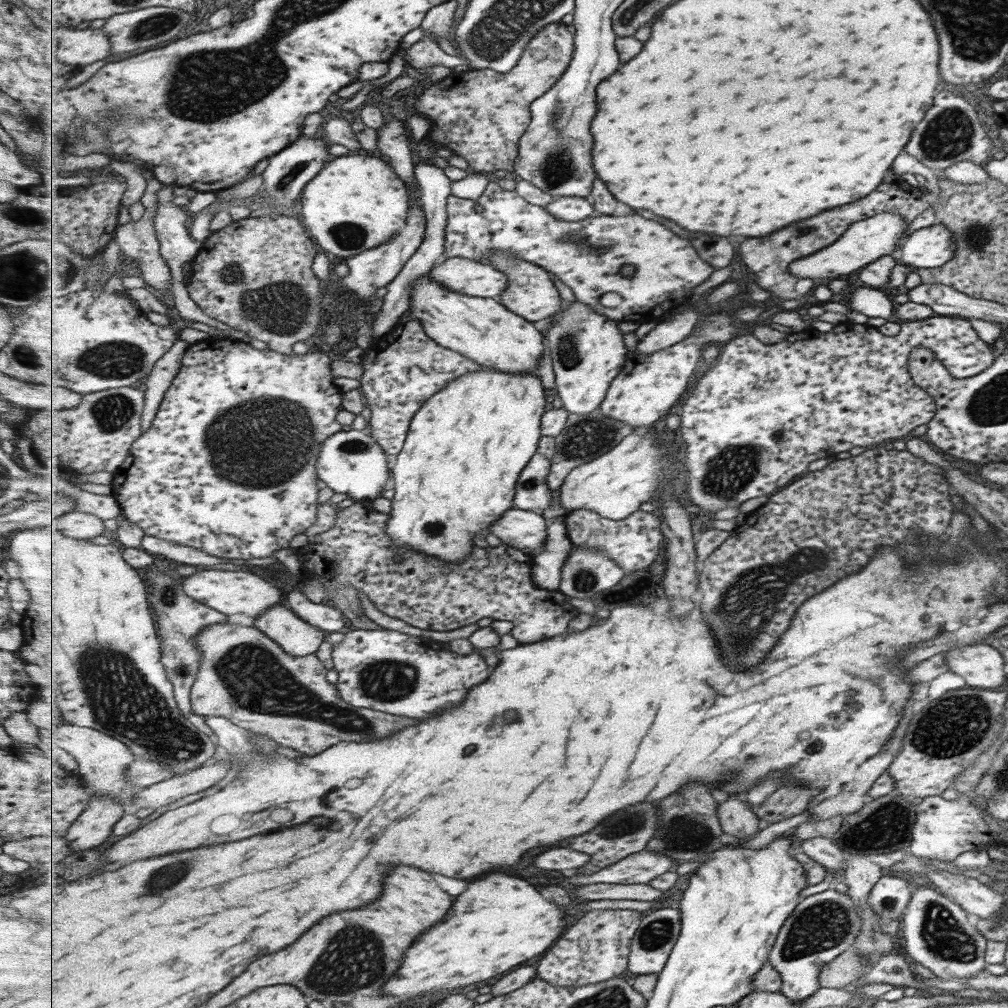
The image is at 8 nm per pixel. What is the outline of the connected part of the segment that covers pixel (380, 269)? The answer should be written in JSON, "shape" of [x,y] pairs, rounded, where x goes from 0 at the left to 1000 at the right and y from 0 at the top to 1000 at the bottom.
{"shape":[[[412,196],[408,199],[408,208],[405,212],[405,220],[401,230],[394,233],[389,239],[382,240],[381,243],[374,244],[369,248],[349,255],[342,261],[346,264],[347,271],[337,281],[342,285],[350,288],[356,298],[364,298],[371,294],[376,286],[380,286],[387,280],[393,278],[397,270],[405,263],[406,258],[414,251],[414,248],[422,240],[422,232],[424,232],[425,218],[420,208],[418,198]]]}

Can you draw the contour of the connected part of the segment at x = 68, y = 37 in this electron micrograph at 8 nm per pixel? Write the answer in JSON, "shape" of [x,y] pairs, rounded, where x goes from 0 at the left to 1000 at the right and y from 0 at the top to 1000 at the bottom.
{"shape":[[[60,28],[57,58],[78,67],[104,60],[111,53],[110,38],[102,28]]]}

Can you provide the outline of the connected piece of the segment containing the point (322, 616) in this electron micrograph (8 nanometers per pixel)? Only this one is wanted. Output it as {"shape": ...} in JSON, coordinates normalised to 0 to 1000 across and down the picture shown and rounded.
{"shape":[[[293,581],[291,586],[283,591],[282,598],[286,599],[301,615],[323,626],[324,629],[342,624],[340,609],[334,602],[309,596],[297,581]]]}

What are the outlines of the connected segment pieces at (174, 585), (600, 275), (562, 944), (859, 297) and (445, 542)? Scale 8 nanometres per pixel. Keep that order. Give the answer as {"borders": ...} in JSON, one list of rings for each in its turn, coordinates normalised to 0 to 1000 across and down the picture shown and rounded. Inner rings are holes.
{"borders":[[[[148,564],[147,577],[150,583],[152,575],[152,605],[156,609],[156,621],[159,625],[161,636],[163,637],[164,666],[167,673],[171,675],[173,686],[175,688],[175,696],[183,709],[191,707],[190,700],[190,682],[195,676],[201,648],[195,640],[195,632],[207,621],[225,617],[225,609],[219,606],[207,603],[203,598],[197,595],[191,595],[188,589],[184,589],[182,582],[182,573],[164,570],[157,565]]],[[[487,180],[473,199],[447,193],[444,197],[443,212],[440,257],[465,256],[486,263],[486,256],[492,250],[509,252],[512,256],[529,260],[549,271],[567,287],[571,298],[586,303],[594,311],[611,318],[636,321],[662,314],[672,304],[682,303],[686,288],[701,280],[709,270],[709,266],[693,254],[693,250],[688,246],[684,238],[672,234],[670,230],[666,230],[664,226],[660,226],[650,218],[624,212],[624,214],[592,213],[576,219],[560,220],[550,216],[543,206],[522,200],[511,188],[508,190],[499,188],[493,181]],[[473,203],[477,203],[477,211],[471,210]],[[620,263],[629,264],[630,270],[626,274],[616,272],[616,265]],[[604,289],[611,290],[617,295],[617,299],[610,306],[602,306],[596,302],[596,294],[604,292]]],[[[594,902],[580,906],[561,927],[557,927],[554,935],[550,935],[550,938],[533,954],[535,970],[548,974],[549,977],[562,979],[600,974],[616,968],[624,958],[627,935],[638,913],[638,905],[633,903]]],[[[849,285],[842,294],[844,309],[858,313],[859,314],[884,315],[886,304],[883,303],[880,294],[872,287],[864,285]]],[[[482,364],[479,367],[475,367],[475,369],[461,371],[460,374],[455,374],[453,377],[447,379],[441,387],[438,387],[437,390],[432,391],[425,399],[422,399],[422,402],[418,404],[418,407],[415,407],[413,414],[409,417],[401,445],[390,453],[388,481],[391,484],[391,492],[388,496],[389,506],[387,510],[389,512],[385,520],[385,530],[390,534],[390,544],[394,542],[394,544],[402,544],[402,546],[414,546],[414,548],[426,550],[426,552],[438,554],[441,558],[449,558],[449,560],[461,558],[461,554],[465,554],[469,550],[471,532],[483,532],[483,530],[487,530],[485,524],[493,516],[497,516],[497,513],[504,506],[511,503],[510,496],[513,481],[525,458],[528,457],[528,454],[536,446],[536,437],[539,435],[538,415],[547,401],[548,398],[541,393],[541,385],[537,381],[537,374],[534,371],[503,371],[503,369]]]]}

